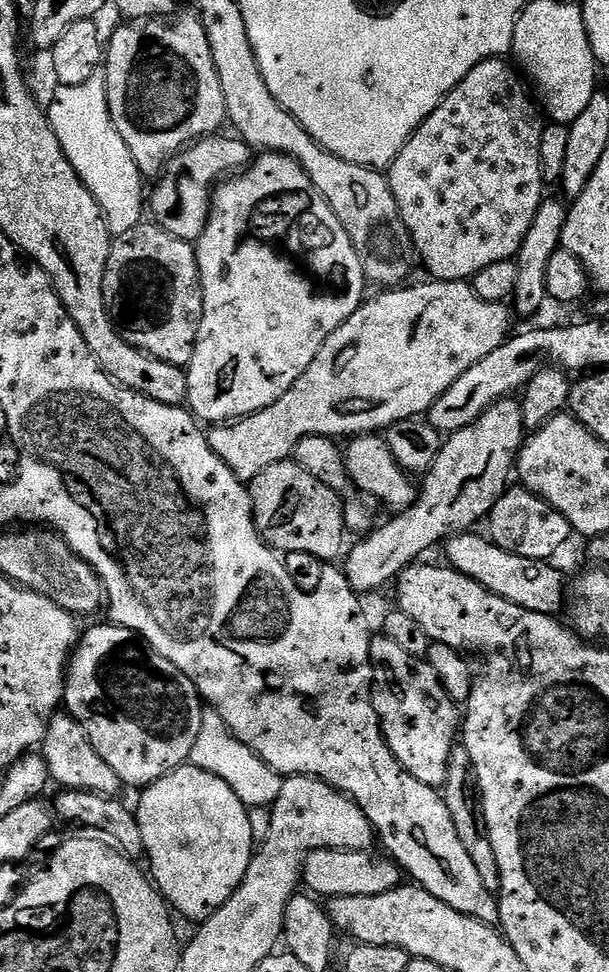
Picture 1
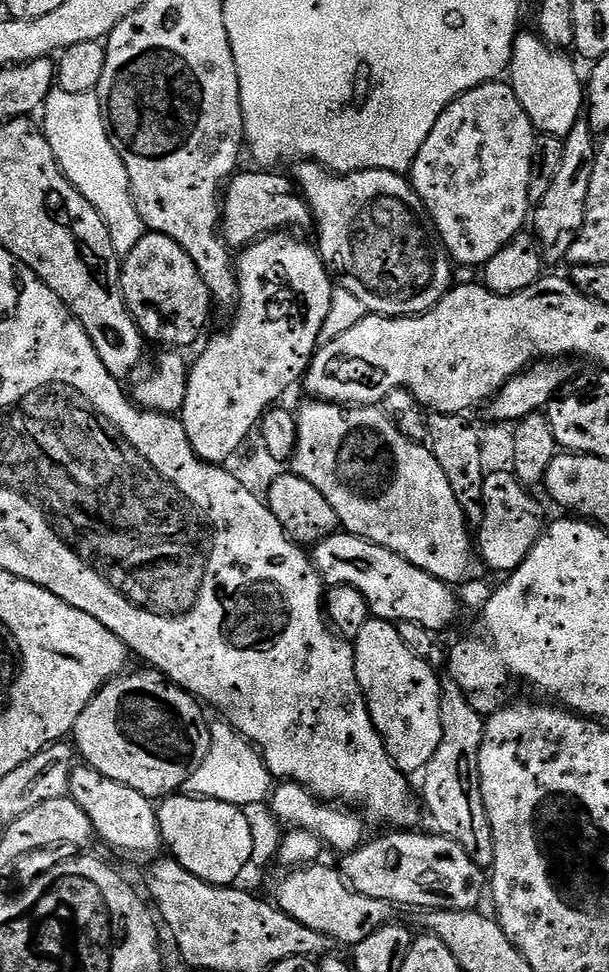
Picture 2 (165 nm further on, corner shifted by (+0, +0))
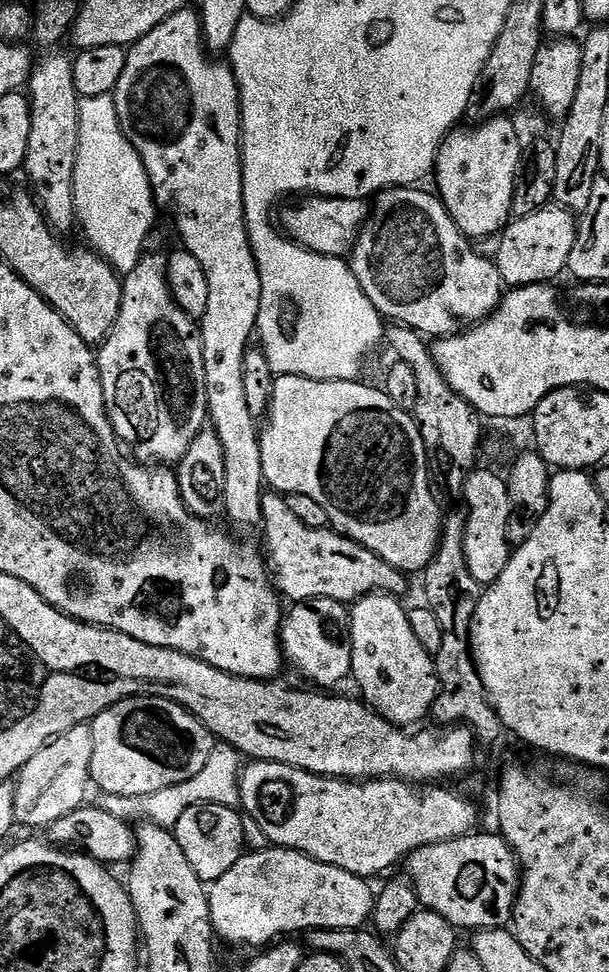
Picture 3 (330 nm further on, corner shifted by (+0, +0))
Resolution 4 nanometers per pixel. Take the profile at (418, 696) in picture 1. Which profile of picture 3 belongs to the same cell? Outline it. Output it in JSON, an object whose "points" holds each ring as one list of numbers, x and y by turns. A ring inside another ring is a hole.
{"points":[[373,594,351,605,353,662,350,676,360,687,363,703,373,712,391,724,409,726,426,719,435,709,440,679,436,676,435,659,422,650,414,630,410,630,408,608,400,603,395,596]]}

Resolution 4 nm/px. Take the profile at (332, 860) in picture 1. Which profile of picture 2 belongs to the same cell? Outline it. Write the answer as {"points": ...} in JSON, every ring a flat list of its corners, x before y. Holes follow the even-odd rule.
{"points":[[392,830,389,831,389,836,380,836,377,840,369,839,367,842,360,845,360,847,353,850,353,852,343,853,342,862,339,861,338,867,341,876,351,884,356,892,366,894,366,898,374,898,375,900,384,900,386,903,399,906,399,904,409,904,412,908,420,908,419,910,443,910,445,912,471,912,479,909,480,899,485,899,486,896,486,872,485,869,478,866,478,862,474,862,474,858,470,858,470,854,466,854,466,850,462,850,462,846,458,846,458,842,454,842,448,836,441,836,439,834,431,834,427,836,421,830]]}

